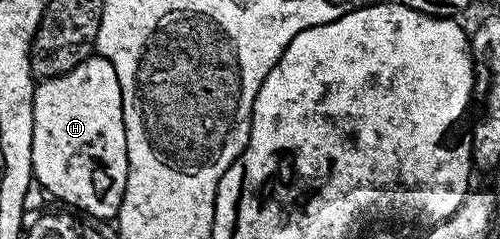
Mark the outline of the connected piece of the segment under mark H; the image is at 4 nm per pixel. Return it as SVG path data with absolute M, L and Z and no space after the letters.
M93 56L78 64L78 68L70 68L62 76L45 78L35 83L32 92L32 119L34 128L32 129L32 176L44 190L49 190L56 198L61 198L68 206L73 206L76 210L81 210L84 214L89 214L92 218L115 219L122 204L122 196L126 192L126 180L128 179L128 149L126 148L126 128L124 127L124 113L122 112L122 88L118 84L118 72L114 72L114 64L110 60L99 56Z

